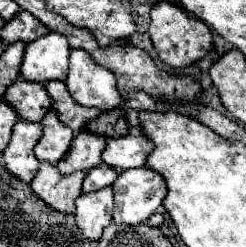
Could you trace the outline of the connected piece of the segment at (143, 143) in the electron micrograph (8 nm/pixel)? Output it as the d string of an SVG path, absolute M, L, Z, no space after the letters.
M127 134L121 138L107 140L107 148L103 152L103 162L117 170L139 168L147 164L147 156L153 152L153 144L147 136Z

